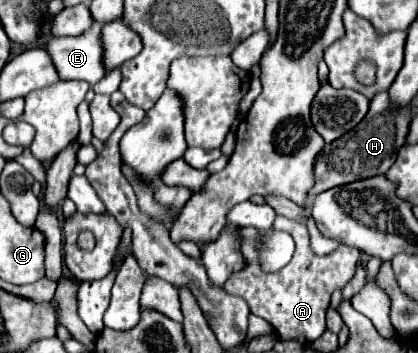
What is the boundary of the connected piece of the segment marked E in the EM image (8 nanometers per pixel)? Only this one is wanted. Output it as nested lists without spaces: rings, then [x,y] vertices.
[[[95,21],[79,37],[53,37],[47,43],[47,51],[61,79],[83,79],[95,85],[105,77],[101,29],[103,23]]]

